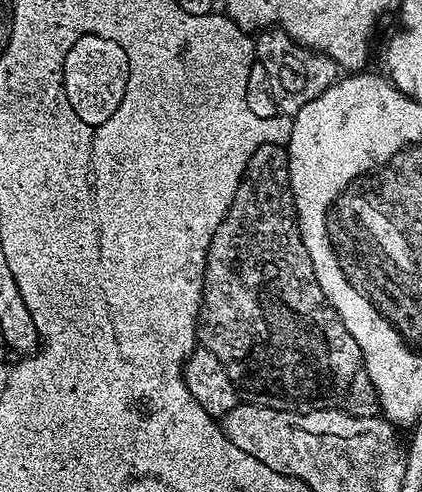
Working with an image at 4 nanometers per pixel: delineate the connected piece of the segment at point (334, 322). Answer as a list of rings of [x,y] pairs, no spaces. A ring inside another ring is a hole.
[[[263,144],[251,152],[231,208],[211,236],[205,264],[207,297],[199,315],[197,340],[204,349],[219,356],[238,387],[266,394],[266,399],[287,410],[304,412],[336,407],[349,391],[351,380],[362,373],[363,363],[355,336],[347,332],[343,320],[339,320],[335,308],[323,296],[319,280],[315,280],[315,268],[311,256],[307,256],[293,209],[289,152],[285,146]]]

